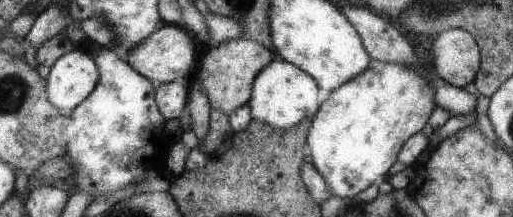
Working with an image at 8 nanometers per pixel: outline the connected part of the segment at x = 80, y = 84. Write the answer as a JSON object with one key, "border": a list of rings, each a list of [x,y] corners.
{"border":[[[84,47],[62,56],[47,78],[49,101],[62,112],[70,113],[88,99],[100,82],[100,68]]]}

